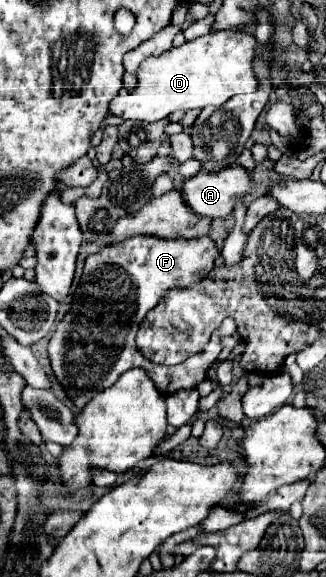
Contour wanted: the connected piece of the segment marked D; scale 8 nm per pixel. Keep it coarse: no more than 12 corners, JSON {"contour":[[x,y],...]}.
{"contour":[[219,30],[147,58],[109,106],[155,122],[257,90],[255,38]]}

